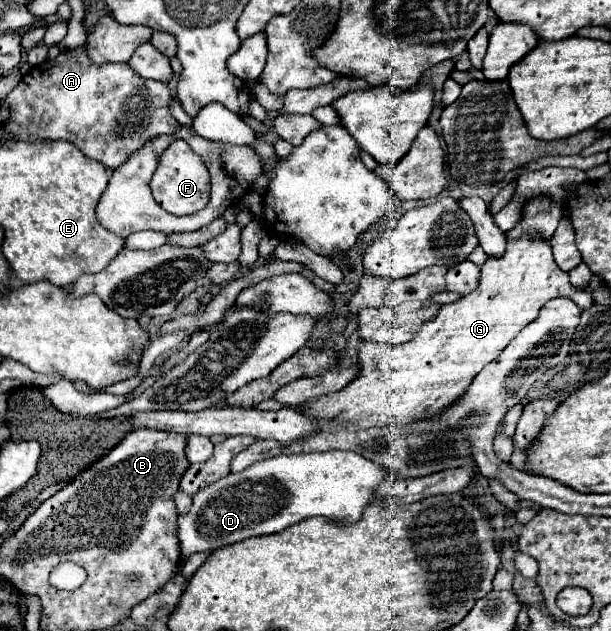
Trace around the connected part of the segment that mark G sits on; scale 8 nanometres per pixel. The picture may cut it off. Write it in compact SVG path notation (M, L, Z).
M530 234L526 238L522 236L520 240L508 240L504 256L486 260L486 264L482 266L480 286L472 294L466 294L462 300L458 300L454 304L442 306L438 316L434 320L422 324L416 338L412 338L406 344L390 346L390 344L362 342L360 354L358 354L360 376L354 382L350 382L346 388L342 388L334 394L326 394L322 398L316 398L314 402L310 402L310 406L298 406L298 410L302 410L308 418L312 418L320 424L318 432L314 432L306 438L300 438L298 442L290 442L290 444L280 444L274 440L256 440L246 450L242 450L240 454L234 456L232 472L242 472L244 468L248 468L254 462L260 462L260 460L266 460L272 456L280 456L280 454L324 452L324 450L332 450L332 448L354 450L360 456L384 466L386 474L394 476L394 478L416 478L416 476L436 474L438 470L466 466L466 462L474 464L466 442L456 438L456 434L446 430L446 426L438 426L438 428L422 430L422 432L408 430L408 426L418 420L426 420L426 418L434 418L434 416L442 414L446 408L452 406L452 402L462 398L460 394L466 394L474 376L486 364L490 364L494 358L498 358L498 354L502 354L502 350L530 322L534 322L534 318L538 318L540 308L548 300L558 298L558 296L570 298L582 310L586 310L594 304L590 292L578 292L576 288L572 288L568 274L558 268L558 264L552 258L550 240L544 240L538 234Z

